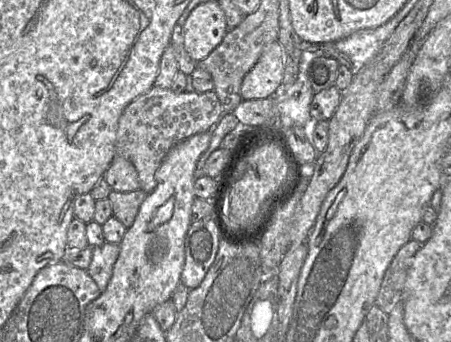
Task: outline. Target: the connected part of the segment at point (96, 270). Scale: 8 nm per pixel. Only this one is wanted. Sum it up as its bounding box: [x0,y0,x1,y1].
[86,241,120,292]

